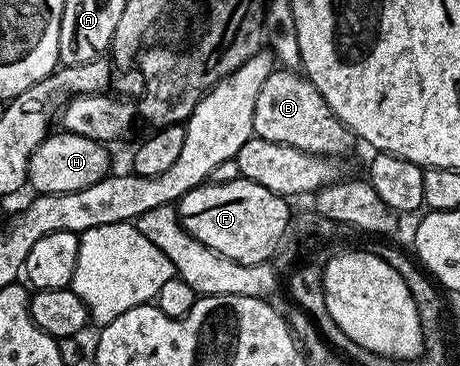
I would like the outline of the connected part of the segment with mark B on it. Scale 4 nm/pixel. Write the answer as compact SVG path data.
M283 66L277 67L262 85L258 102L254 102L252 131L264 140L294 146L315 156L341 158L354 143L351 130L336 117L334 110L330 110L326 98L322 98L311 80L299 71Z

